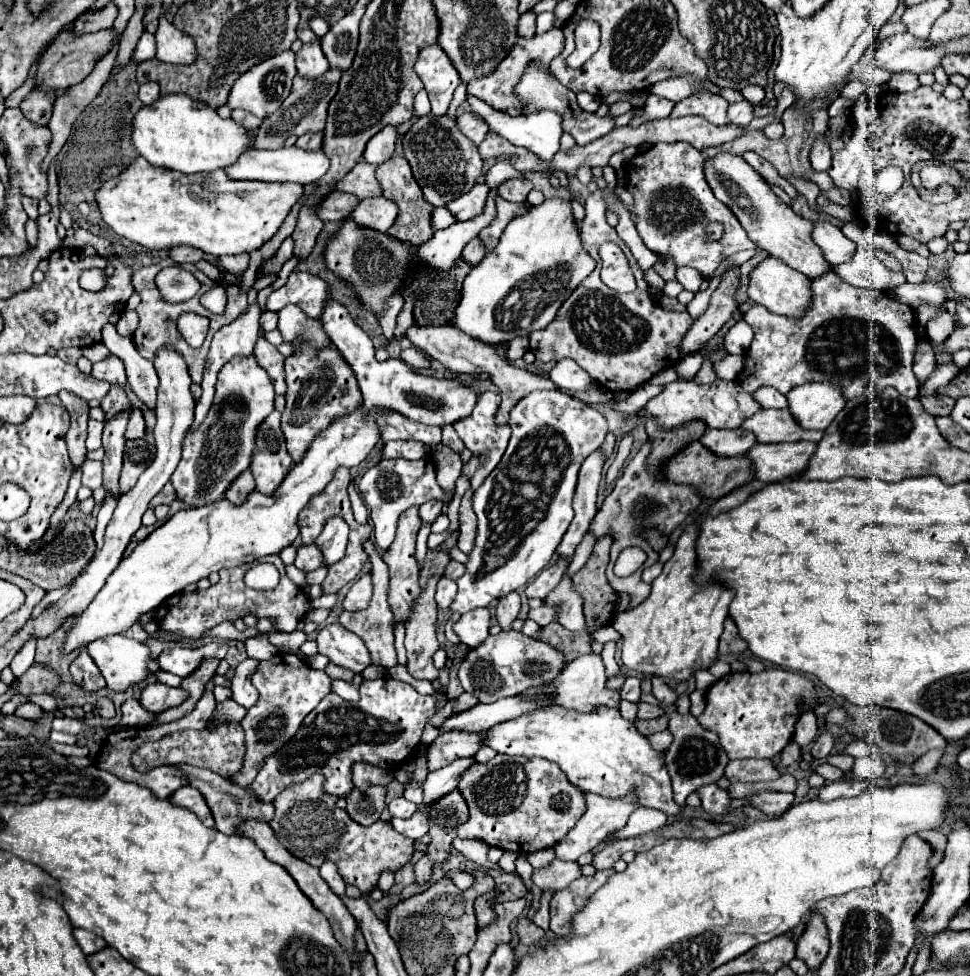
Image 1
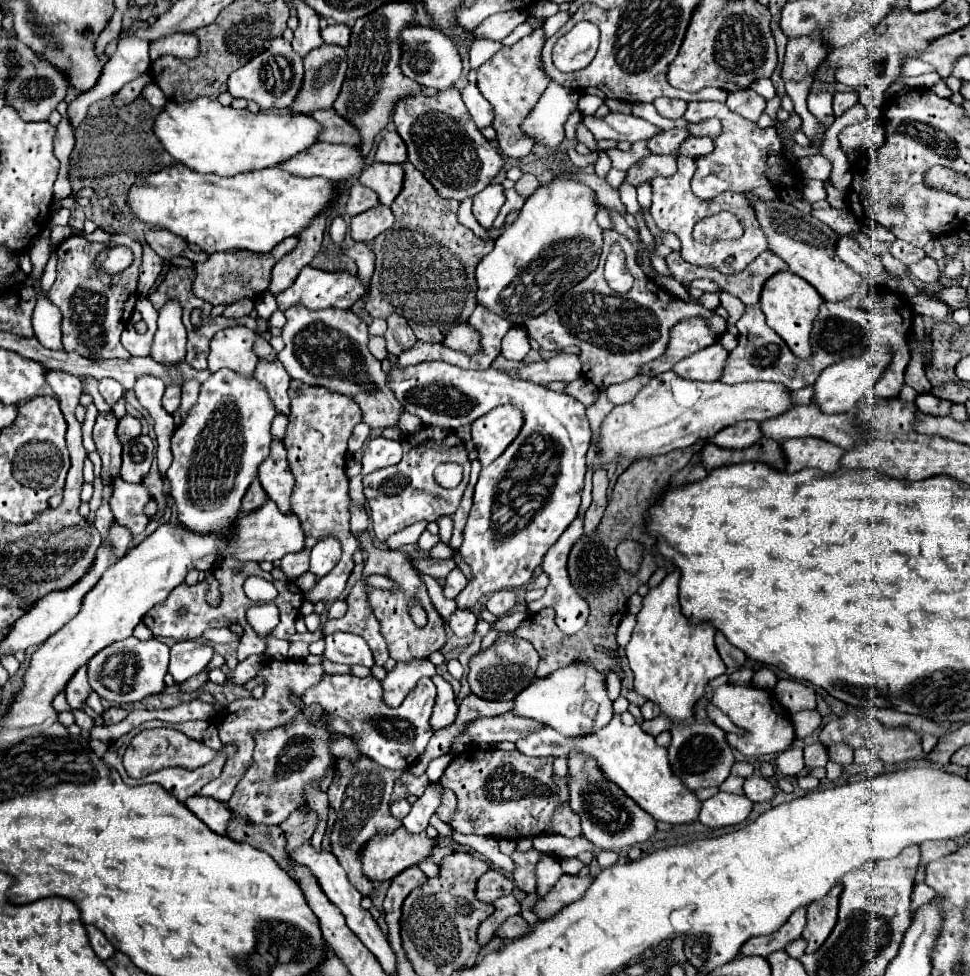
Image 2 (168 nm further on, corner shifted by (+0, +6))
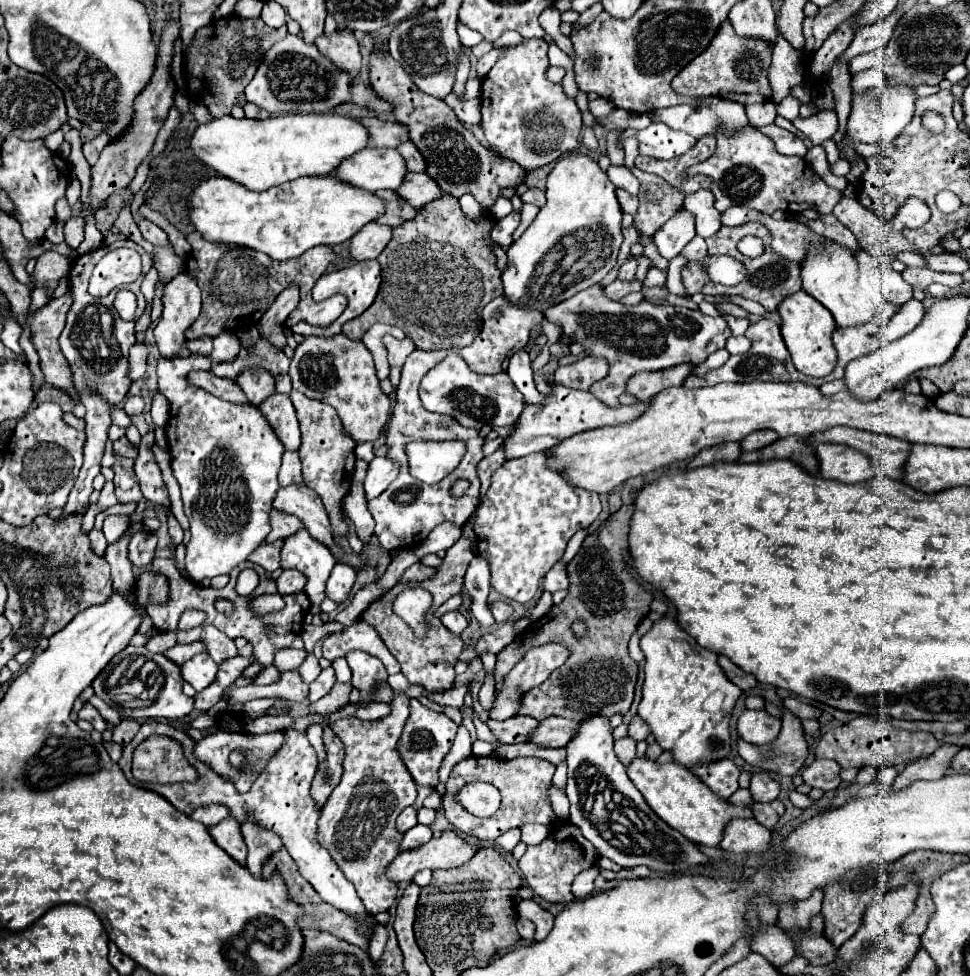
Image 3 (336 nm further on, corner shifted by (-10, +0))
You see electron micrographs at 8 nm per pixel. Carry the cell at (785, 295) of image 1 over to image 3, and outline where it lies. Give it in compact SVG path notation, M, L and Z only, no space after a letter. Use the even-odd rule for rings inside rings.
M800 289L780 303L778 313L782 319L782 337L796 369L810 377L826 377L836 367L836 349L832 345L832 331L836 329L836 323L832 323L828 309L822 303L816 303L816 299L812 299L804 289Z

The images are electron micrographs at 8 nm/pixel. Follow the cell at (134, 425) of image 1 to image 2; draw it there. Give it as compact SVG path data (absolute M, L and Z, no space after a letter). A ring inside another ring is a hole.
M126 415L118 421L118 429L116 429L116 435L120 439L120 443L126 443L130 439L134 439L136 435L140 433L140 421L134 419L132 415Z

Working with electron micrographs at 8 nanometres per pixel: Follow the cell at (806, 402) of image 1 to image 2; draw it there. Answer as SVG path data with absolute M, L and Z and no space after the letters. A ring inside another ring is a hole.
M872 345L864 353L856 357L846 357L844 361L830 365L830 369L824 369L818 381L814 383L814 401L818 407L826 413L846 413L856 407L856 403L874 387L878 377L884 373L884 369L890 365L894 357L894 349L888 345Z

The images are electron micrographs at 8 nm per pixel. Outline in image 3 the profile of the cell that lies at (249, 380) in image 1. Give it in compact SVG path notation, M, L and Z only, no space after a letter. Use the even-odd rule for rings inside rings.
M226 331L224 335L214 339L214 349L210 359L206 355L190 355L190 357L176 357L176 359L158 359L158 391L168 397L170 401L170 419L166 425L168 447L170 447L170 467L180 483L184 511L190 521L190 541L186 545L186 571L194 581L212 579L216 575L230 573L238 563L246 561L248 555L266 539L270 533L268 511L272 507L274 495L278 491L278 469L284 455L284 445L272 433L272 427L260 409L250 403L228 403L222 401L208 391L194 387L186 381L186 375L196 369L210 369L210 363L230 361L238 355L240 341L236 333Z

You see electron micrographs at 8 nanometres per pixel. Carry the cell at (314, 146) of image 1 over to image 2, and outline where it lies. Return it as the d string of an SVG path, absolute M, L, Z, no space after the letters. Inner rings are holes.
M332 107L330 109L322 109L322 111L314 111L312 117L318 119L318 123L324 125L320 141L360 145L360 141L362 141L360 131L350 121L346 121L344 117L340 117Z

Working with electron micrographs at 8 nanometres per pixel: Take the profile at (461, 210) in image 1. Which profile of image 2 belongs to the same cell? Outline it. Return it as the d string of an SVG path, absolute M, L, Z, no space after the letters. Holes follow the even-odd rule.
M488 185L482 193L478 193L478 197L474 197L472 213L474 213L476 221L484 229L492 229L492 223L498 217L504 201L506 201L506 197L504 197L502 185Z

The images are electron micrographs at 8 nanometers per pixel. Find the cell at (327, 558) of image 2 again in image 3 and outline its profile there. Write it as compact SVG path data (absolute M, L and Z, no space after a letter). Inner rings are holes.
M336 563L328 577L328 583L326 583L326 595L330 599L334 599L338 605L342 605L352 591L354 579L356 579L356 571L350 565Z

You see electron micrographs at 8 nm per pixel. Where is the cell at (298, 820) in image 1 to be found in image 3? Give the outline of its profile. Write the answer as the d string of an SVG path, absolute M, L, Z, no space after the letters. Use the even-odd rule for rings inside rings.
M444 831L440 839L430 839L418 849L400 851L398 857L386 867L388 879L394 883L412 881L420 869L452 869L468 859L478 851L478 847L466 843L458 833Z

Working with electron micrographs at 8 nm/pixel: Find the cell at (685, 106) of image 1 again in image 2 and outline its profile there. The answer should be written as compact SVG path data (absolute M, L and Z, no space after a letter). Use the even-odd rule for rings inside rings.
M688 103L686 109L686 121L690 123L702 123L706 119L720 119L722 131L718 137L714 137L714 151L710 155L696 159L696 173L692 177L692 191L700 199L714 199L722 191L734 191L734 193L746 193L750 189L756 189L760 185L772 185L778 189L790 189L798 187L800 175L784 165L782 159L782 143L776 133L776 129L760 129L756 123L746 121L744 117L736 115L726 107L726 103ZM774 147L774 149L772 149ZM774 157L774 159L772 159Z

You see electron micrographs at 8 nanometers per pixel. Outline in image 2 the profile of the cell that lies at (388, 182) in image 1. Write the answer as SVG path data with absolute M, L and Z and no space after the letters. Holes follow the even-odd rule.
M410 161L402 163L402 167L406 169L406 185L402 193L396 197L394 205L390 207L396 221L386 233L380 233L372 243L372 251L376 255L376 269L370 279L370 289L364 309L374 319L376 317L386 319L388 315L396 313L408 321L416 339L442 343L448 331L458 323L466 323L470 313L474 311L476 291L478 291L474 271L476 265L482 261L482 257L494 249L494 241L484 243L470 229L460 225L456 219L456 209L458 209L456 201L440 197L438 191L432 187L432 183L428 183L424 175L414 165L410 165Z

